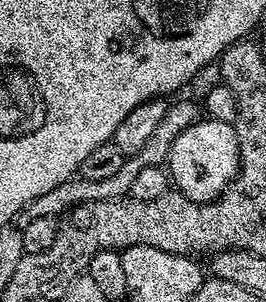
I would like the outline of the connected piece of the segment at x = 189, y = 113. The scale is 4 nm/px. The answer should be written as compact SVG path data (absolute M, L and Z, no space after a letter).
M178 102L175 106L171 105L166 111L164 120L160 120L160 124L156 124L152 137L144 143L144 148L140 148L140 152L126 156L120 168L112 176L105 177L104 180L86 179L81 176L70 178L64 184L58 185L57 188L52 188L52 192L44 192L44 196L32 200L32 204L25 206L17 216L17 225L24 227L32 220L36 220L36 216L48 216L49 214L61 216L71 210L73 206L88 204L96 200L125 199L130 193L136 172L140 172L140 168L162 166L169 159L170 145L174 143L176 136L180 136L180 132L184 132L184 128L199 121L199 118L199 107L197 110L190 102Z

